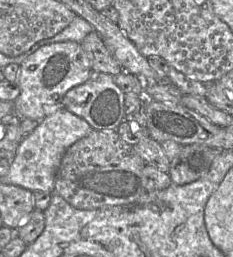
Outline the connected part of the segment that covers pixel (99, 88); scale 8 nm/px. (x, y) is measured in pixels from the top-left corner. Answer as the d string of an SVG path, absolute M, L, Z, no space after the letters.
M92 70L85 83L66 92L62 105L69 112L84 119L94 130L116 130L124 121L124 98L125 93L116 85L114 76Z

